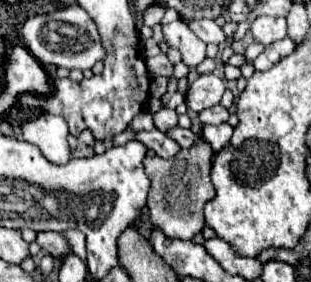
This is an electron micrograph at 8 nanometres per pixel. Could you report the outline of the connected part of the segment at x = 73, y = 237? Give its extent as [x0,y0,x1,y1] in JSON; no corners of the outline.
[62,230,86,260]

